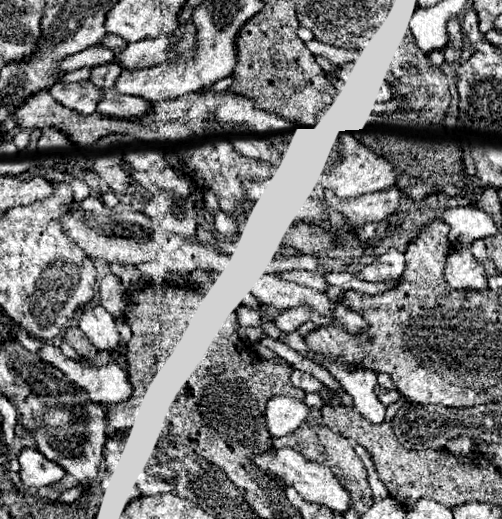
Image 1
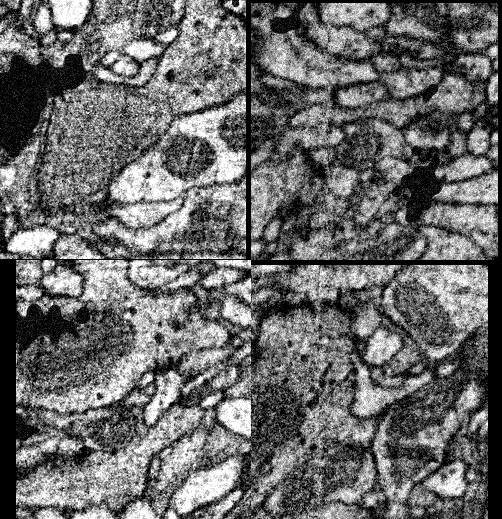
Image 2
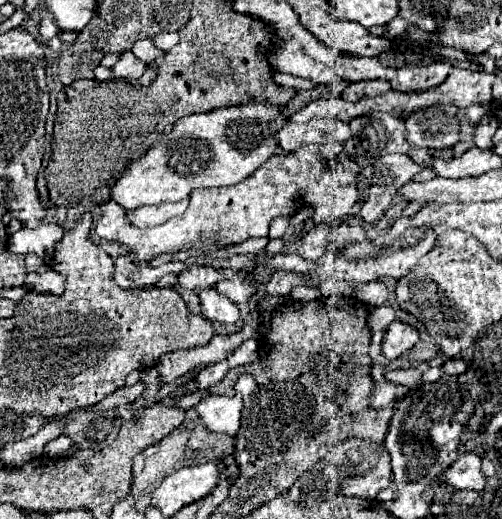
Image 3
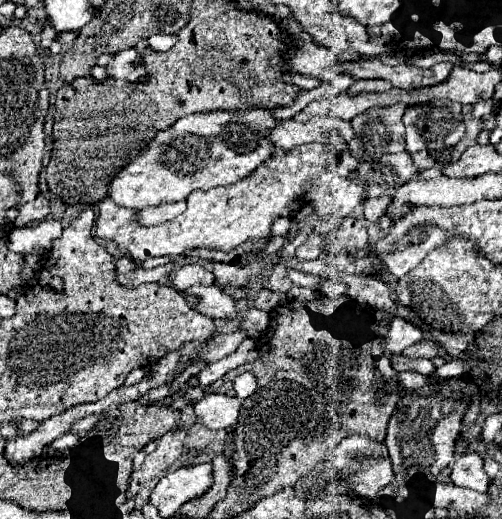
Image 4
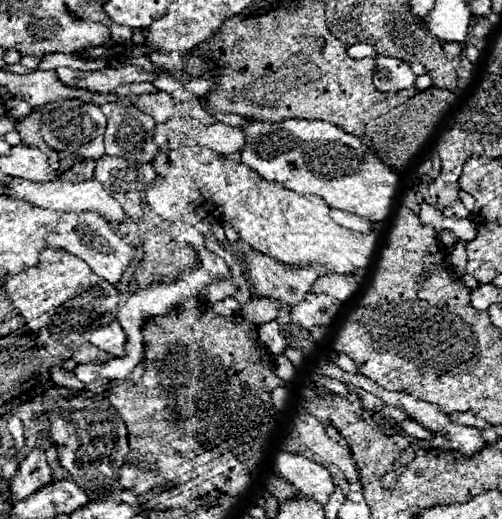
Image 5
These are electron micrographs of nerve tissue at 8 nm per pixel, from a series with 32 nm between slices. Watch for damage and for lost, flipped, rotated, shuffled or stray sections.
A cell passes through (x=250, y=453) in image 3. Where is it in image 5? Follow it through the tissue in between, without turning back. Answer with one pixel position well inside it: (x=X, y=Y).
(x=206, y=396)

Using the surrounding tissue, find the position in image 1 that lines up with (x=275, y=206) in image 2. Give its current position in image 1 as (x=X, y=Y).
(x=208, y=176)

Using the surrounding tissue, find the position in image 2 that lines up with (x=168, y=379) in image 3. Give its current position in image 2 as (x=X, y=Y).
(x=184, y=378)

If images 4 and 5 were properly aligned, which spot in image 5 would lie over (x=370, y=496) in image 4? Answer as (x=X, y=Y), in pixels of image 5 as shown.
(x=145, y=504)

